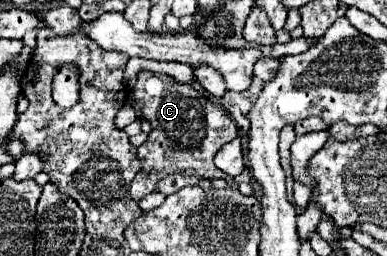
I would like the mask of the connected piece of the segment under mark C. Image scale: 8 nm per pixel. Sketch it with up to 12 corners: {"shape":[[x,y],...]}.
{"shape":[[141,71],[133,101],[153,127],[135,201],[171,173],[233,177],[213,157],[237,125],[203,89]]}

